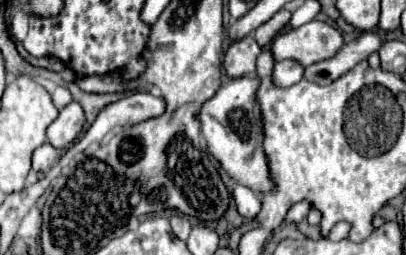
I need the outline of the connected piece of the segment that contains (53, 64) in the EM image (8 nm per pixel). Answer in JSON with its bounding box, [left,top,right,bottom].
[16,41,64,71]

